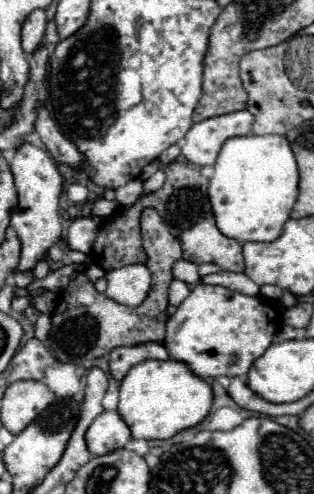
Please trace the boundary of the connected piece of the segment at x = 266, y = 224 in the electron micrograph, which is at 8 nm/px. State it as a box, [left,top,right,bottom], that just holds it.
[208,135,298,243]

